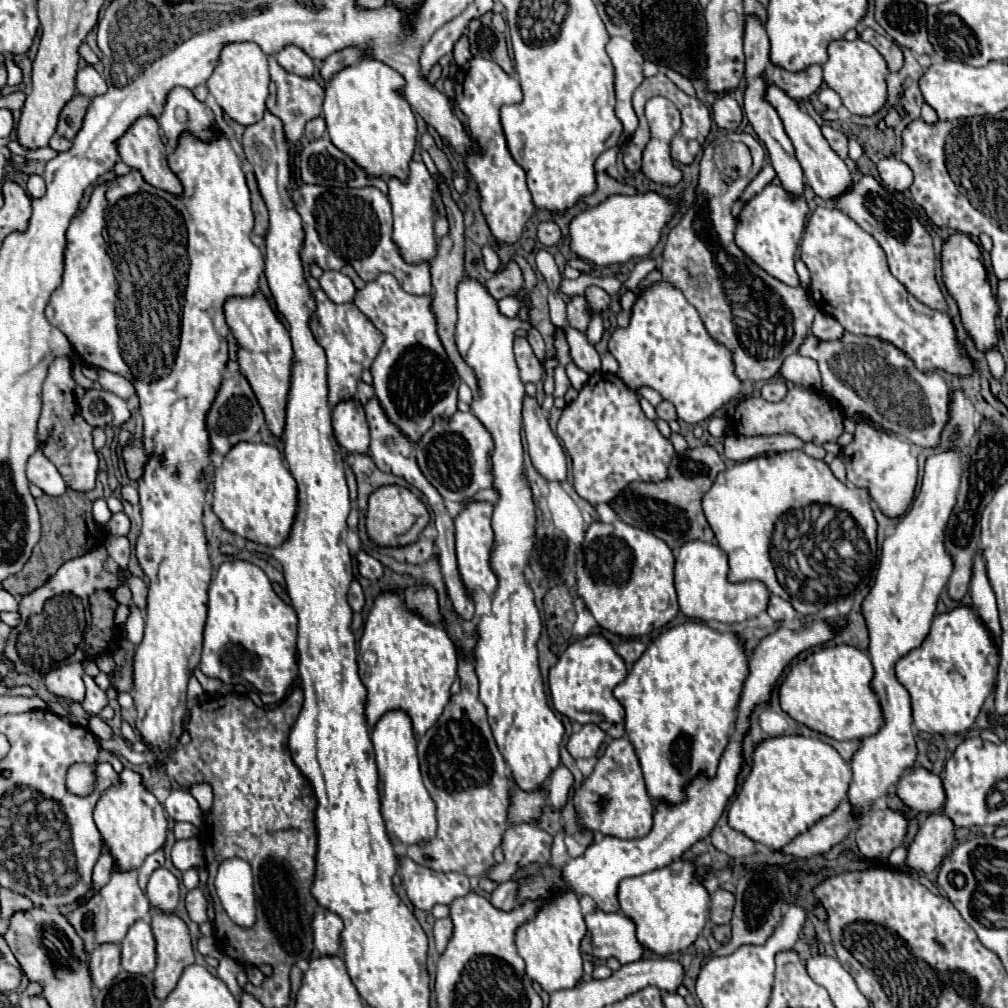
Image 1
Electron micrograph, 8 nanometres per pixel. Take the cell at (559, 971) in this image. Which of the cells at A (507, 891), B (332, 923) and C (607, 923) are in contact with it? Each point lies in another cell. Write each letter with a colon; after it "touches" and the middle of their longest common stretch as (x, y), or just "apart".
A: touches (515, 891)
B: apart
C: touches (585, 926)

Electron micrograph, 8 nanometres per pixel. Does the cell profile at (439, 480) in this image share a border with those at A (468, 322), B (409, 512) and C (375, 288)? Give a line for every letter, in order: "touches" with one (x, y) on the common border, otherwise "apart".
A: touches (492, 442)
B: apart
C: touches (433, 423)

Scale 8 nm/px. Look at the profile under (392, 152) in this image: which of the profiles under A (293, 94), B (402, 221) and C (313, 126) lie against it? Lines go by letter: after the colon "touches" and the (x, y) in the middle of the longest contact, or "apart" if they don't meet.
A: touches (323, 100)
B: touches (401, 178)
C: touches (325, 124)

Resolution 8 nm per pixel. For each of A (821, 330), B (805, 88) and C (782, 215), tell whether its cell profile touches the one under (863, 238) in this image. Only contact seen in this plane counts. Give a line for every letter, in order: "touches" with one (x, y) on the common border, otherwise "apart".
A: touches (834, 318)
B: apart
C: touches (802, 236)

